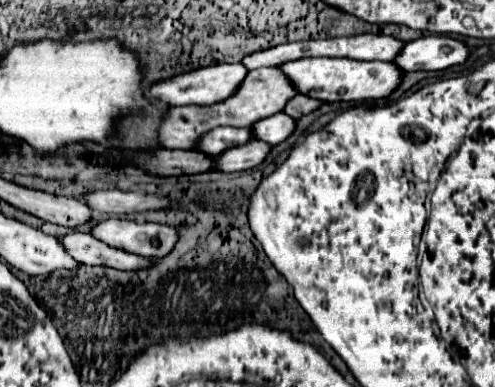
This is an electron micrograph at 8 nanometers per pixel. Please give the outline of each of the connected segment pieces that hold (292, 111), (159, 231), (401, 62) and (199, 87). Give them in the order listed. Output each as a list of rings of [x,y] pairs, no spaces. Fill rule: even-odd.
[[[298,94],[298,96],[290,98],[290,102],[288,102],[286,108],[284,108],[284,114],[292,116],[292,118],[300,118],[300,116],[310,114],[312,110],[316,110],[320,104],[322,104],[322,102],[318,102],[318,100],[314,100],[314,98],[308,98],[308,96]]]
[[[102,220],[90,228],[96,240],[144,258],[162,258],[176,244],[176,232],[162,224],[134,222],[134,220]]]
[[[424,36],[408,42],[394,64],[404,70],[444,70],[454,64],[462,64],[468,56],[466,44],[450,36]]]
[[[214,64],[214,66],[206,66],[206,68],[196,68],[190,72],[176,74],[172,78],[158,80],[156,84],[150,86],[150,94],[152,94],[152,98],[166,102],[168,106],[188,106],[188,104],[206,106],[206,104],[220,102],[220,100],[228,98],[230,94],[234,94],[238,84],[246,76],[246,72],[248,70],[242,64]]]

